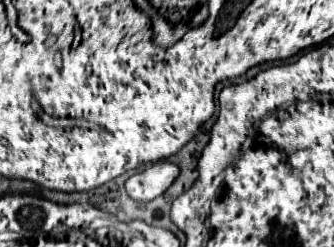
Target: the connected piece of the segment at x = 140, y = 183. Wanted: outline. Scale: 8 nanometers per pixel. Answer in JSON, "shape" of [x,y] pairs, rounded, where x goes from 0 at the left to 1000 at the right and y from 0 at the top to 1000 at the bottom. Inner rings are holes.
{"shape":[[[503,652],[461,660],[455,676],[431,684],[425,700],[395,709],[377,733],[377,773],[407,814],[455,814],[497,781],[497,765],[521,741],[539,709],[539,676]]]}

